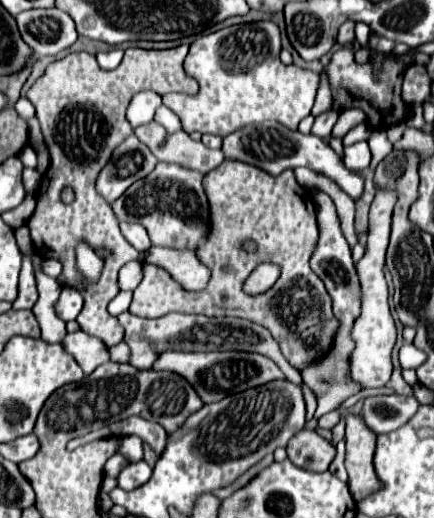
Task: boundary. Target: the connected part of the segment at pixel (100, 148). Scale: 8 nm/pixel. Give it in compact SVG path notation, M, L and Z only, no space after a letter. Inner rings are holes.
M187 45L165 51L127 49L117 69L103 71L97 65L95 55L85 51L69 53L67 57L53 61L47 67L45 75L39 77L35 85L27 91L27 99L37 109L41 133L51 155L51 165L37 191L35 213L27 221L31 229L31 239L38 255L53 257L63 263L59 283L81 289L85 297L85 305L79 315L81 329L105 341L107 347L116 345L123 339L123 329L117 317L107 313L109 301L119 293L117 271L127 261L143 260L144 254L125 241L120 232L119 221L115 219L111 205L97 193L95 181L99 171L107 165L111 153L133 133L125 111L135 93L155 89L163 93L195 95L199 91L197 81L187 77L183 71L185 55ZM65 187L71 187L75 193L75 199L69 205L61 201L61 193ZM81 239L85 239L91 247L101 245L111 251L111 255L105 259L105 269L97 285L85 283L75 267L75 245Z

